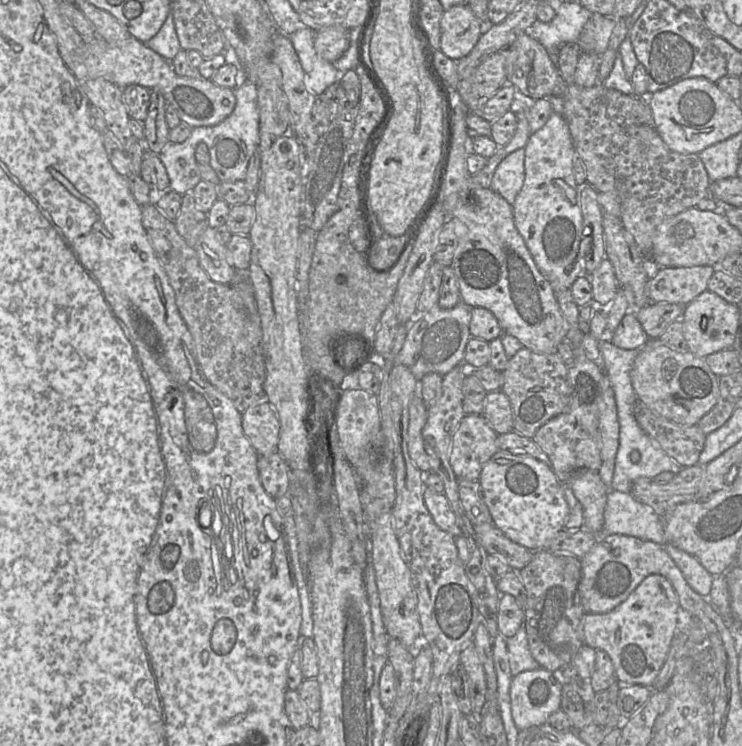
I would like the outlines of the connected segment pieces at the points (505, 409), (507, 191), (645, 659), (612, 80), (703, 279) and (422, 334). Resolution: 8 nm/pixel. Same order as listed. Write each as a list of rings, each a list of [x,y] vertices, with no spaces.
[[[502,390],[487,392],[482,416],[497,434],[514,430],[511,404]]]
[[[525,147],[508,154],[497,166],[490,188],[513,206],[525,180]]]
[[[650,574],[612,611],[584,615],[583,642],[609,655],[620,687],[643,685],[651,689],[670,650],[679,607],[678,596],[671,583],[660,574]]]
[[[627,35],[616,54],[613,68],[603,84],[605,87],[620,91],[623,94],[634,95],[630,78],[637,64],[638,60],[630,36]]]
[[[698,265],[691,267],[655,268],[647,282],[650,302],[686,305],[705,290],[717,267]]]
[[[462,301],[451,309],[443,309],[437,305],[429,311],[416,313],[408,326],[404,345],[396,356],[396,363],[408,367],[419,381],[429,373],[446,375],[464,363],[466,345],[471,337],[470,320],[471,308]]]

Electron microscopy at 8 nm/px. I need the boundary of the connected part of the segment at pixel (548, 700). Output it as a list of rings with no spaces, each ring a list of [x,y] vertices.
[[[539,667],[512,677],[510,706],[518,730],[545,724],[552,713],[561,709],[559,673]]]

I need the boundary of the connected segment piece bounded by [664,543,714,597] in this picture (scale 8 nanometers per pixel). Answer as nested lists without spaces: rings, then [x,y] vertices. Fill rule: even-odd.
[[[666,543],[664,548],[682,572],[688,585],[698,594],[707,597],[714,576],[693,555],[670,543]]]

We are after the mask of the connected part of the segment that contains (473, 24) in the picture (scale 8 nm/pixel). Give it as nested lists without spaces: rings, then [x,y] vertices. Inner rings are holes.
[[[466,2],[452,6],[440,21],[440,50],[453,60],[467,56],[479,40],[482,27]]]

